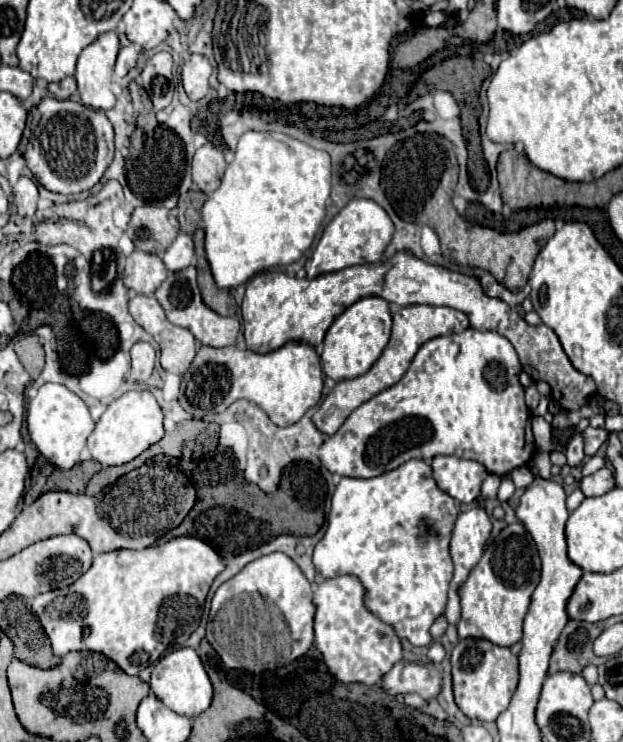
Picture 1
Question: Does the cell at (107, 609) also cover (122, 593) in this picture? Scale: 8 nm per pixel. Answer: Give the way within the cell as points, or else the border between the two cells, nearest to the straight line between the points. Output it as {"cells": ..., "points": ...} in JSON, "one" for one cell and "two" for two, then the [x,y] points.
{"cells":"one","points":[[113,600]]}

